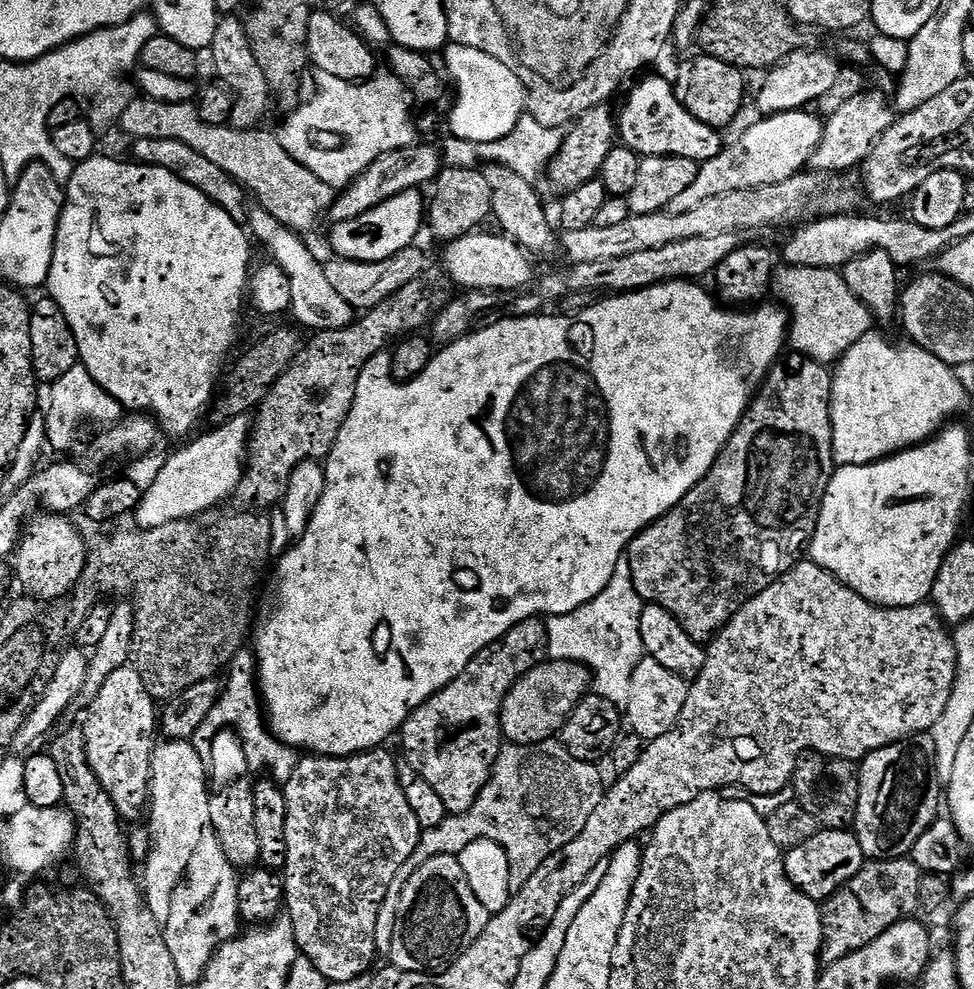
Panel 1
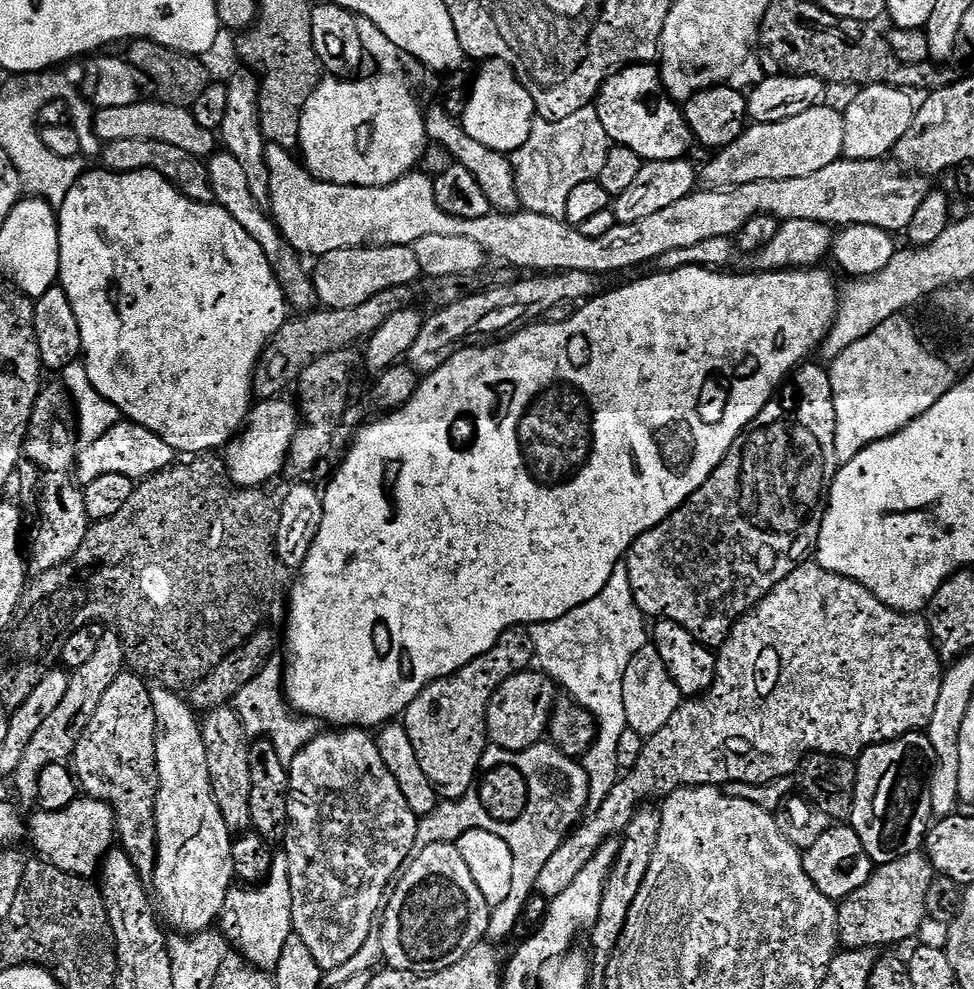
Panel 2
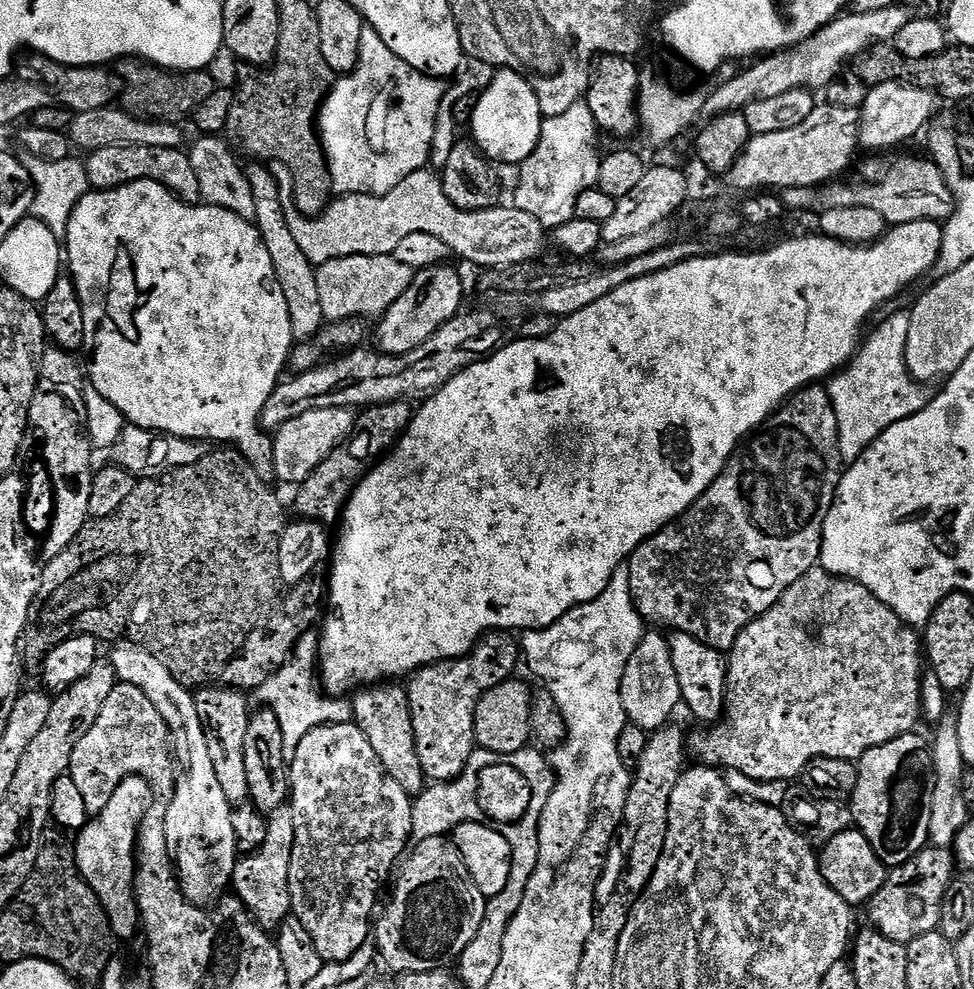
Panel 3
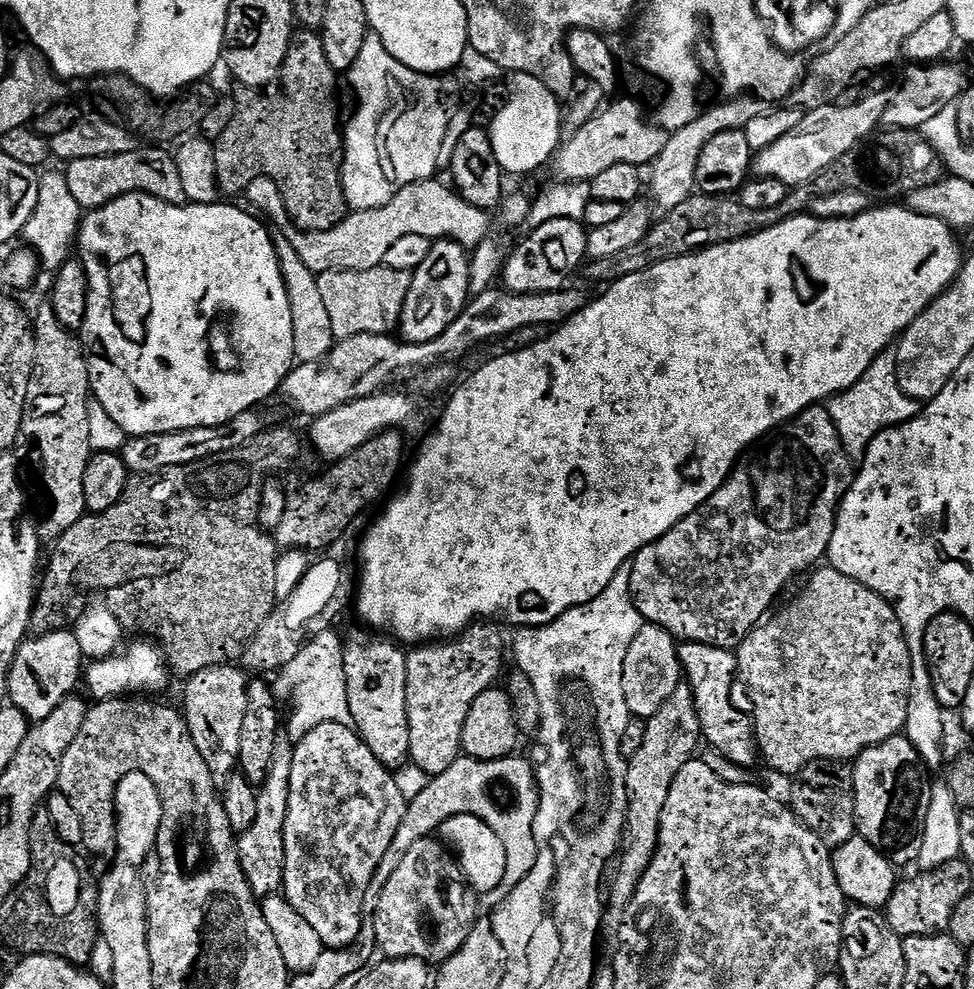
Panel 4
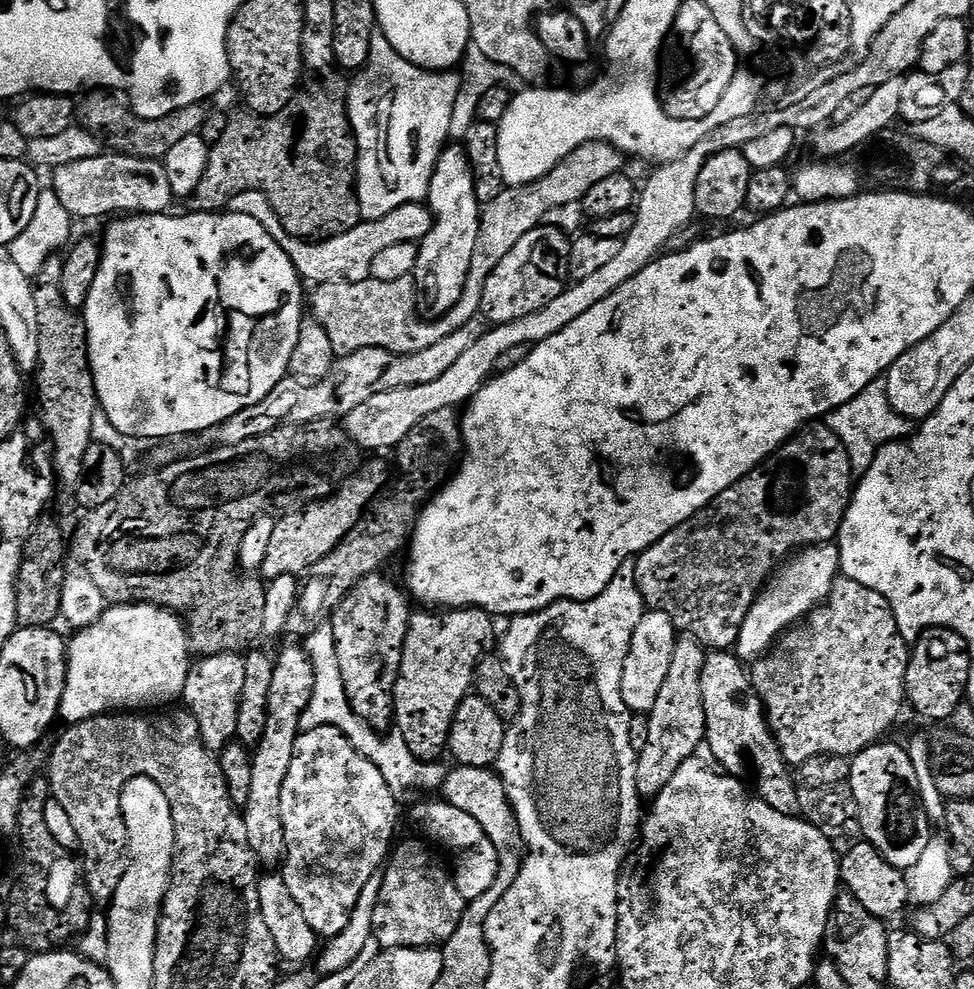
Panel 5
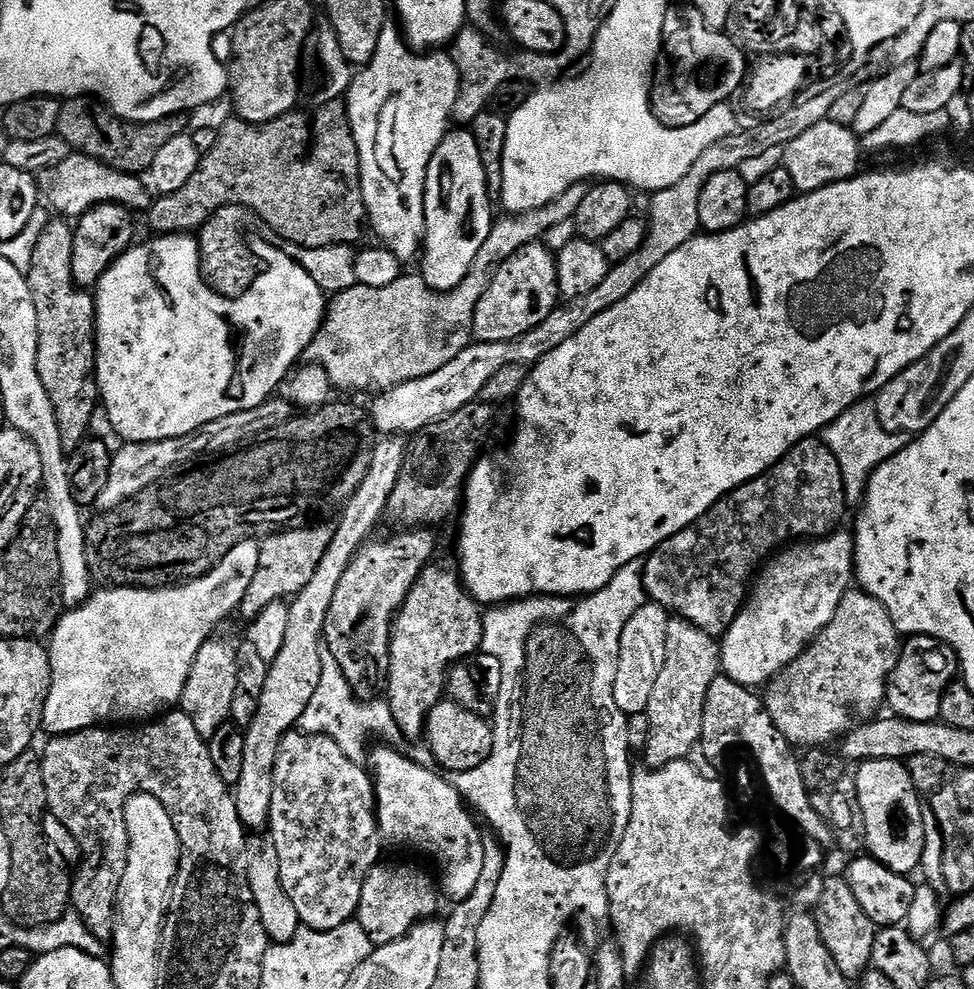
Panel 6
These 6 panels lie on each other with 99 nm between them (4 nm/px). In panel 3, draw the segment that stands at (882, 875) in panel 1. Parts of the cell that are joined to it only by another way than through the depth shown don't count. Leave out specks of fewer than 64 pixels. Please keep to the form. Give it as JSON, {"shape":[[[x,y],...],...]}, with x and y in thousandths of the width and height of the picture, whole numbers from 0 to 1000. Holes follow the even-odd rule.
{"shape":[[[956,855],[949,857],[938,868],[926,872],[913,881],[910,892],[906,892],[906,900],[901,900],[901,904],[897,904],[897,908],[892,910],[889,915],[892,930],[890,933],[910,948],[929,957],[933,956],[936,950],[943,949],[945,945],[962,941],[967,924],[967,908],[971,908],[971,900],[977,894],[983,882],[984,875],[976,857],[958,857]]]}

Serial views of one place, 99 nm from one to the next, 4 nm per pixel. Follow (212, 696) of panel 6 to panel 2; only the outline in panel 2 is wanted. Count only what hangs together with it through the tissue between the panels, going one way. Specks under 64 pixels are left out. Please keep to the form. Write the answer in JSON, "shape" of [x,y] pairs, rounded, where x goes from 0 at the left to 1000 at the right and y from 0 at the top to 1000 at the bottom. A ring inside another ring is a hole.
{"shape":[[[238,714],[220,717],[208,725],[209,753],[211,754],[211,775],[216,779],[216,791],[220,799],[220,807],[224,811],[224,819],[228,819],[228,827],[232,831],[235,841],[245,843],[256,840],[259,835],[257,827],[257,741],[251,737],[244,722]]]}

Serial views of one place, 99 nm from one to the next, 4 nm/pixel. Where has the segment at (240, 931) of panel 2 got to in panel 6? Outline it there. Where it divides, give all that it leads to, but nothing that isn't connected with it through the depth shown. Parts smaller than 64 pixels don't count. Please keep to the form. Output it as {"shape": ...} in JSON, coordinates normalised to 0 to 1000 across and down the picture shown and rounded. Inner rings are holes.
{"shape":[[[398,439],[387,444],[384,467],[380,467],[380,476],[376,479],[376,483],[372,483],[372,491],[368,491],[366,498],[353,511],[351,521],[348,523],[349,531],[344,531],[341,547],[335,556],[335,561],[331,563],[331,568],[326,568],[326,576],[322,576],[322,584],[318,584],[318,588],[314,588],[312,596],[299,608],[298,633],[294,633],[294,649],[290,653],[285,665],[281,665],[281,669],[275,673],[273,698],[269,698],[269,706],[265,710],[265,722],[261,722],[259,731],[254,733],[251,741],[253,763],[248,774],[248,787],[240,795],[244,823],[251,836],[255,839],[270,838],[274,834],[277,811],[281,807],[281,775],[285,770],[285,762],[292,744],[307,733],[311,719],[318,712],[322,700],[326,697],[328,687],[331,686],[331,659],[335,656],[333,634],[335,633],[335,621],[339,621],[339,609],[343,609],[347,588],[351,588],[351,580],[355,580],[355,576],[361,571],[366,557],[378,549],[380,543],[385,539],[382,537],[389,532],[390,525],[398,518],[400,502],[405,497],[405,491],[409,488],[414,468],[417,467],[419,448],[420,446],[411,439]]]}

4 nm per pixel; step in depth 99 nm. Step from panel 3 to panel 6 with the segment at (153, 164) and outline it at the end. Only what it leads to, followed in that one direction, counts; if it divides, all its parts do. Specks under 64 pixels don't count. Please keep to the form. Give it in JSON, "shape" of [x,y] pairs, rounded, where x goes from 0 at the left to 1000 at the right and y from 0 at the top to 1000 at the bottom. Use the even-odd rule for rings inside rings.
{"shape":[[[85,156],[68,159],[60,168],[51,168],[40,175],[39,186],[44,201],[54,215],[68,220],[81,220],[102,206],[128,206],[137,212],[148,212],[155,207],[158,198],[153,187],[148,186],[143,177],[114,170],[104,162],[98,162]]]}

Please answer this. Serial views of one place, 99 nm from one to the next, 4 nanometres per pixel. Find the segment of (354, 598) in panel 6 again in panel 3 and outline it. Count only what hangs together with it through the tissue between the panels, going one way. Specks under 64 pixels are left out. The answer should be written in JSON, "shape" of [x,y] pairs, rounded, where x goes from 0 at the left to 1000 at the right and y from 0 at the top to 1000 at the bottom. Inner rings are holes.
{"shape":[[[391,690],[385,694],[375,695],[360,705],[363,730],[376,742],[376,750],[384,762],[388,762],[388,770],[396,775],[396,783],[417,799],[421,806],[428,806],[437,796],[437,786],[433,779],[433,770],[429,770],[429,754],[425,750],[425,730],[421,722],[418,695],[407,690]]]}

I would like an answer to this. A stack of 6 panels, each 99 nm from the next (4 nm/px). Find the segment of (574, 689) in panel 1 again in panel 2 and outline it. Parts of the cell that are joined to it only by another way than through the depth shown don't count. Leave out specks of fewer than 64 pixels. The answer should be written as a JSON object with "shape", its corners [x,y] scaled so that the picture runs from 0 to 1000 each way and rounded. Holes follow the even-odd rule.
{"shape":[[[543,677],[528,681],[528,686],[520,686],[515,694],[503,706],[503,714],[499,722],[501,731],[501,746],[508,755],[525,760],[535,760],[544,754],[555,751],[560,747],[563,739],[563,731],[567,729],[567,718],[573,711],[573,693],[570,688],[564,686],[560,679],[553,677]]]}

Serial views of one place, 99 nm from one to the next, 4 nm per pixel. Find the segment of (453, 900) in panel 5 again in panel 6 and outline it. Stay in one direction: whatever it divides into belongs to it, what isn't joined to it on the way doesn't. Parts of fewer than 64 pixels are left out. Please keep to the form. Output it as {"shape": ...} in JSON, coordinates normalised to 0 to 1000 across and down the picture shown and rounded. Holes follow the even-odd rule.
{"shape":[[[385,874],[376,888],[370,909],[368,931],[383,952],[389,957],[414,948],[428,934],[447,927],[448,917],[454,911],[447,889],[443,890],[423,874]]]}

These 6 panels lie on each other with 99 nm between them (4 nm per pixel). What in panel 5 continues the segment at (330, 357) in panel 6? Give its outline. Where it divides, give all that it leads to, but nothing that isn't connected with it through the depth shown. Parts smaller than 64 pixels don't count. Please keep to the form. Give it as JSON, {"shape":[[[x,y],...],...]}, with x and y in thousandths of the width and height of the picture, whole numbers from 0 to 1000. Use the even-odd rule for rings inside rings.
{"shape":[[[623,143],[602,145],[595,148],[593,152],[587,153],[565,176],[559,177],[556,181],[549,182],[547,185],[518,189],[517,194],[511,196],[511,200],[507,200],[501,206],[496,207],[493,216],[493,240],[489,246],[489,256],[485,262],[480,284],[476,290],[474,301],[461,313],[459,320],[444,323],[436,322],[433,319],[432,312],[429,310],[427,284],[422,278],[409,281],[408,284],[390,284],[379,281],[372,285],[340,283],[334,287],[325,287],[322,291],[324,296],[321,299],[319,296],[318,299],[319,314],[320,311],[324,314],[321,315],[323,323],[328,324],[336,336],[342,338],[374,336],[375,342],[378,343],[375,345],[381,346],[387,352],[396,352],[409,358],[425,358],[429,354],[437,354],[437,350],[446,350],[446,346],[454,346],[454,342],[458,342],[460,338],[466,338],[466,334],[478,330],[478,326],[488,324],[494,319],[493,306],[495,305],[495,293],[499,289],[499,281],[503,281],[507,269],[511,269],[511,265],[515,265],[515,261],[520,261],[520,257],[524,257],[524,253],[528,253],[528,249],[532,249],[536,237],[557,228],[559,218],[566,212],[579,209],[585,205],[597,205],[611,185],[626,180],[627,176],[640,173],[642,171],[641,162],[643,163],[642,157]]]}

